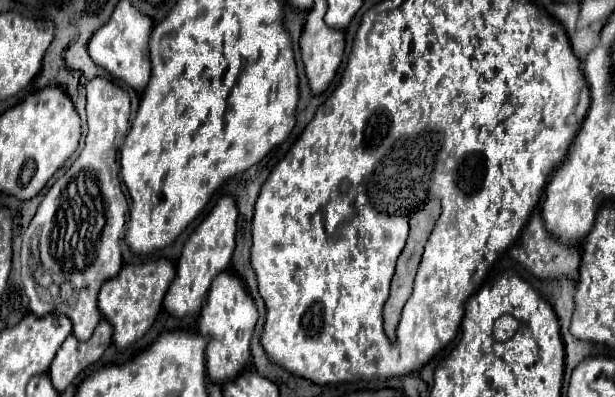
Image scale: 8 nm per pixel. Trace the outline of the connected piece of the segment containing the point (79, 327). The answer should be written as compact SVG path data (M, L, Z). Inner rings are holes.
M94 76L86 84L86 112L88 136L84 150L40 202L24 232L22 244L22 282L32 314L42 316L54 312L70 318L72 334L80 340L88 340L102 320L96 306L100 286L108 278L114 278L122 268L122 236L128 200L122 192L118 150L130 130L130 98L120 86L102 76ZM34 236L40 236L38 252L50 252L48 260L46 256L40 260L40 268L50 278L44 286L36 280L36 262L32 258ZM58 236L66 236L68 242L62 244L62 238Z

